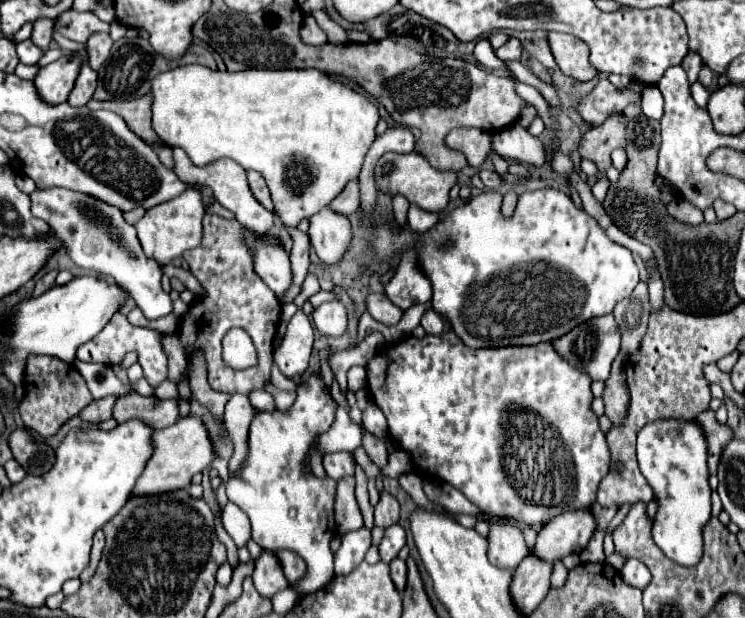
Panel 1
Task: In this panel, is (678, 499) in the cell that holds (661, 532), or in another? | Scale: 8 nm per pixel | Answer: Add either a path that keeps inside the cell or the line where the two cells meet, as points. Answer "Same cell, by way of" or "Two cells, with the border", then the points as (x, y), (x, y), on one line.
Same cell, by way of (673, 517)

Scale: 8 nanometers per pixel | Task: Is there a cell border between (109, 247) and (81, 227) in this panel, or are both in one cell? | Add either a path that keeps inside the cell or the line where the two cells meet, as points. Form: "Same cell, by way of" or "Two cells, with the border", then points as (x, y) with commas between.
Same cell, by way of (93, 238)

